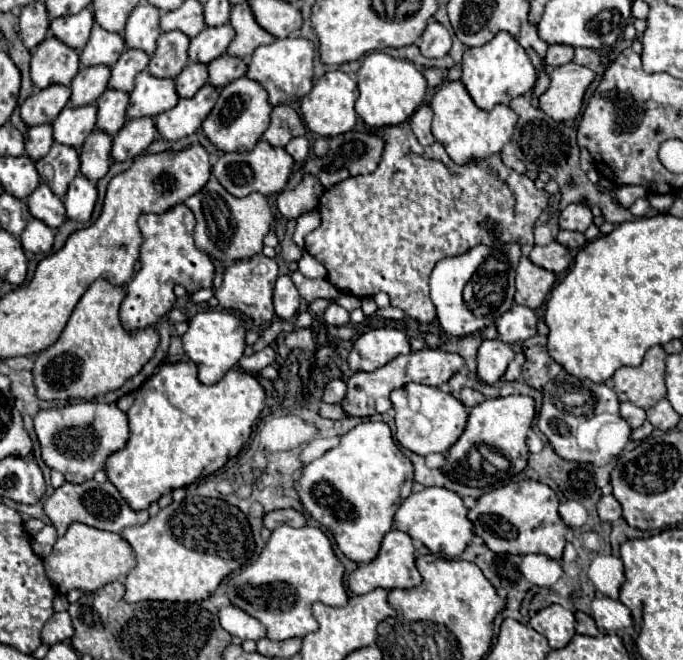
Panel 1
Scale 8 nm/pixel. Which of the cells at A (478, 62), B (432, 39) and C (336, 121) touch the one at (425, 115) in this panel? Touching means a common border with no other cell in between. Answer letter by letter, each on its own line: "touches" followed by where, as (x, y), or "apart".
A: apart
B: apart
C: apart

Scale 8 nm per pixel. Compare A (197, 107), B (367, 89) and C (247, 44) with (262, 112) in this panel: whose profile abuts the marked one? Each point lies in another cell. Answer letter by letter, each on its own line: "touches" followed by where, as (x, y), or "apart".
A: touches (210, 110)
B: apart
C: apart

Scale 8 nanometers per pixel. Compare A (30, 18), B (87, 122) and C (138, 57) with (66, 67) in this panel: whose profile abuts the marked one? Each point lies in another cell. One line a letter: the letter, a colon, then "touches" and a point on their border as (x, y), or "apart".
A: touches (41, 41)
B: apart
C: apart

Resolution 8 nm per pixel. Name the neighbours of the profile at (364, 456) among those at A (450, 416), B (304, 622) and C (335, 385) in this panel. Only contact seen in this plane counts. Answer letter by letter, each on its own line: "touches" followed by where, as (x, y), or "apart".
A: touches (398, 444)
B: touches (330, 535)
C: apart

